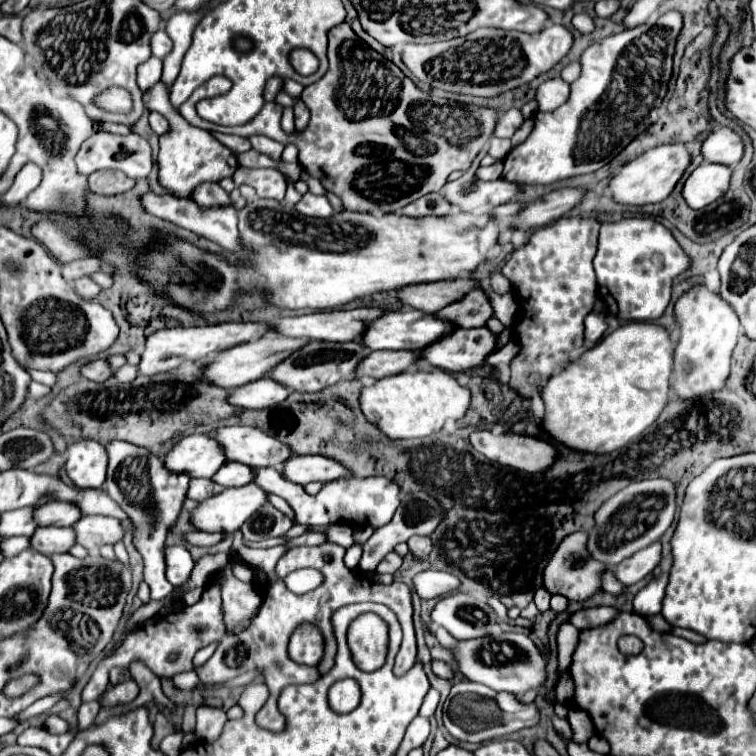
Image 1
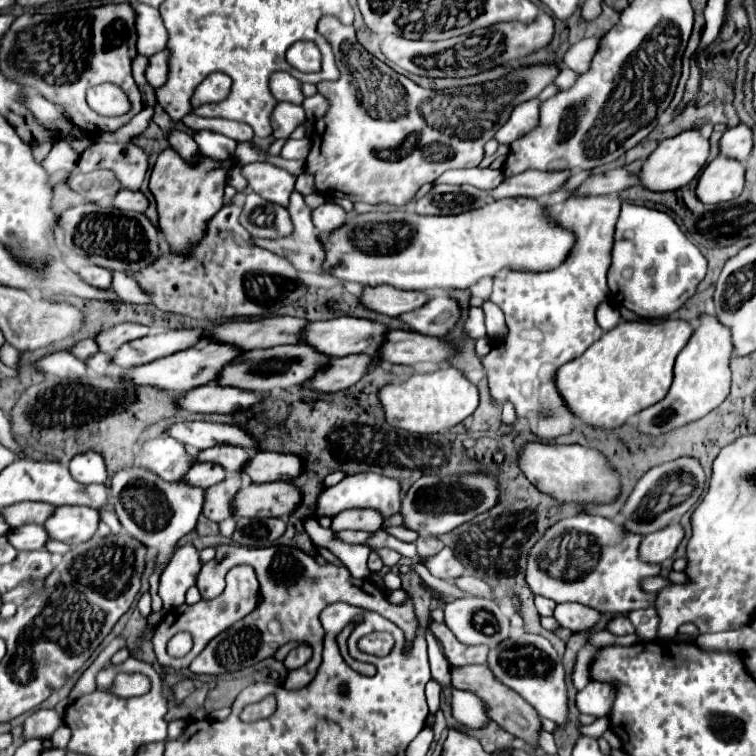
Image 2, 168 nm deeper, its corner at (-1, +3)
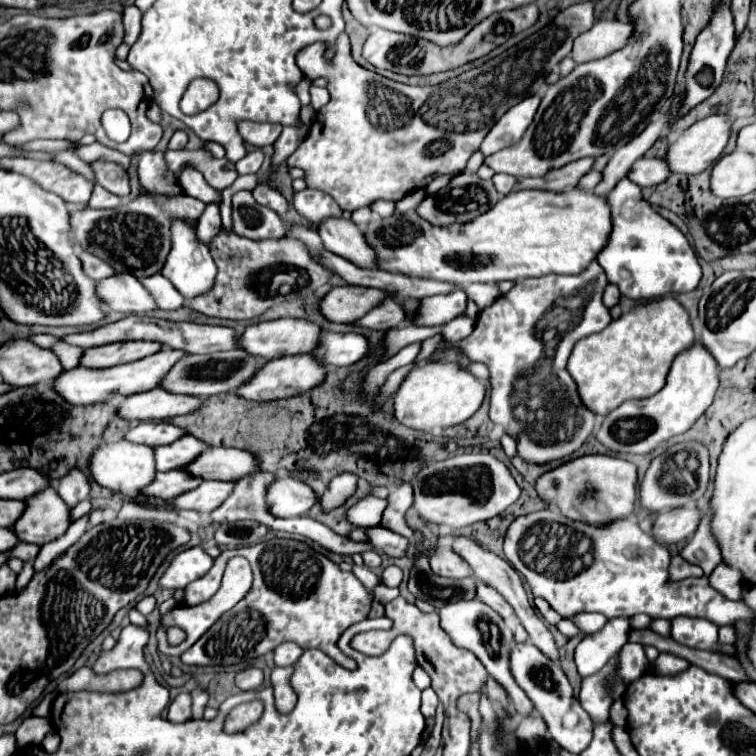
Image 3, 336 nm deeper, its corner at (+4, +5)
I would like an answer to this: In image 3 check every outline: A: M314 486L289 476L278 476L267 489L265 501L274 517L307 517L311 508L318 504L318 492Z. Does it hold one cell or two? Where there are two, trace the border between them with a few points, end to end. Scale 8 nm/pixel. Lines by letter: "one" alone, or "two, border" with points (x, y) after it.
A: one

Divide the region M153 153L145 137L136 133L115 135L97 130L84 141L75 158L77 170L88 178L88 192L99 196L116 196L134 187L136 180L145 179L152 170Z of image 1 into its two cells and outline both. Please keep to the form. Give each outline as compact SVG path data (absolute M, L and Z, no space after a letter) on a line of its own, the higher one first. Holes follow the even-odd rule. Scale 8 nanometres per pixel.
M97 130L81 145L75 163L77 170L85 176L99 170L117 170L125 173L131 179L140 180L147 178L151 173L153 159L151 145L145 137L133 132L128 135L115 135Z
M99 170L91 173L88 178L88 192L99 196L116 196L134 187L136 180L117 170Z

